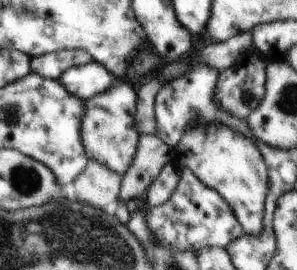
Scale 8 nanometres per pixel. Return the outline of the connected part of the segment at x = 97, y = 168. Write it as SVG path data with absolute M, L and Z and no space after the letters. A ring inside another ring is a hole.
M90 160L82 175L76 176L73 183L75 190L70 193L73 198L93 208L106 210L108 205L118 201L120 175L101 162Z

